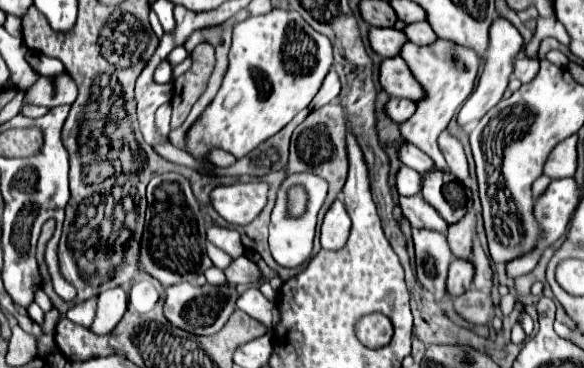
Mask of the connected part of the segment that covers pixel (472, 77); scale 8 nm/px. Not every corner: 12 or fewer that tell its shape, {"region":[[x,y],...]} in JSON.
{"region":[[406,41],[400,57],[426,99],[400,125],[436,169],[436,139],[474,89],[478,53]]}

